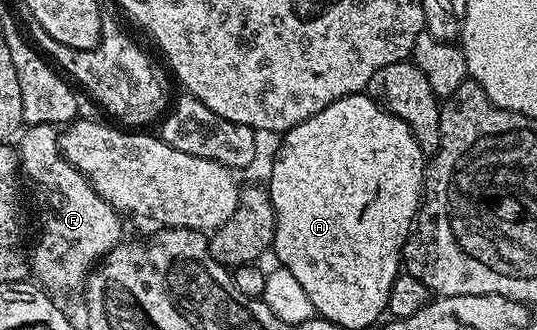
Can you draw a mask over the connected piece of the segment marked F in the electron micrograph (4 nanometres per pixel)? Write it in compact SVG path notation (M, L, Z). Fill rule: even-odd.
M53 125L25 127L19 140L20 171L32 187L36 212L40 215L40 233L36 236L36 245L30 248L31 275L37 276L41 280L39 283L53 293L83 289L92 269L111 248L121 243L121 213L94 190L92 183L69 160L64 159Z

